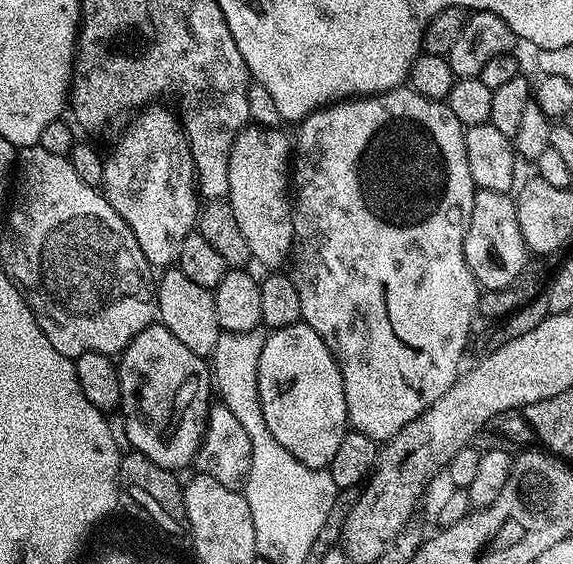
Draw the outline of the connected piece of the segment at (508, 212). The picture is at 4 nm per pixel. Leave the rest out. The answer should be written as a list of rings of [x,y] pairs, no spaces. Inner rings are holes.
[[[478,190],[474,196],[470,221],[464,236],[464,260],[474,273],[479,287],[505,290],[513,287],[526,266],[528,251],[516,216],[516,202],[509,193]]]

